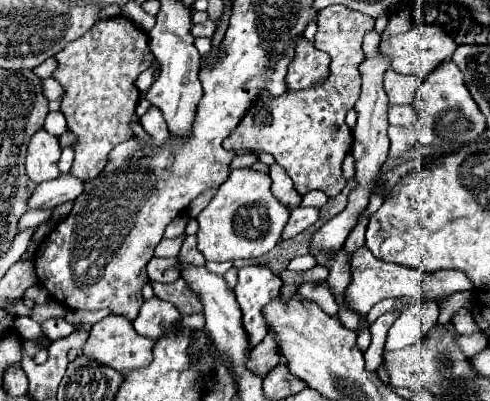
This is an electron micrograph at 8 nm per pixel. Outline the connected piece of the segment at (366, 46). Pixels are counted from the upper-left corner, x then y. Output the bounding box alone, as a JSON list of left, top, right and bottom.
[363,28,381,56]

